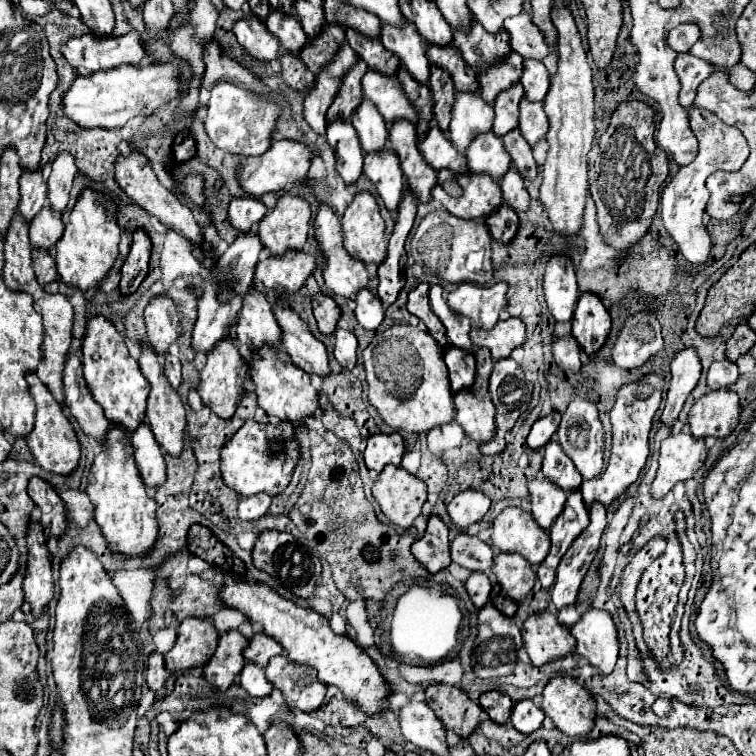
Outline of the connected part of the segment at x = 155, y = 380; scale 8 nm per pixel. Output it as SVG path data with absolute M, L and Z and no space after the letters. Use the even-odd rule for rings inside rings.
M147 342L141 344L141 360L139 360L139 366L141 366L141 372L143 376L147 378L147 382L151 384L151 392L149 392L149 398L147 398L147 424L157 440L157 444L171 456L179 456L181 450L183 450L183 444L185 444L185 426L187 426L187 418L185 418L185 406L179 398L179 394L169 386L167 378L165 378L165 372L163 372L163 366L159 362L159 356L151 350L151 346L147 346Z

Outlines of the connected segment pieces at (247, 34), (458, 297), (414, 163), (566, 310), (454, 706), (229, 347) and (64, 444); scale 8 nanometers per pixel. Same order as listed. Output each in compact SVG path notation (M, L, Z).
M251 16L249 20L237 20L233 26L237 42L257 60L275 60L279 52L279 40L267 30L265 22Z
M465 282L449 292L447 302L457 314L471 318L477 328L491 330L499 320L499 312L507 306L507 288L507 282L497 282L491 286Z
M393 120L389 124L389 144L391 150L401 160L401 168L407 176L407 184L419 202L431 198L431 188L437 182L437 170L425 162L417 150L417 132L409 120Z
M561 254L549 258L543 274L543 294L549 312L557 322L569 322L579 298L573 260Z
M431 684L425 690L425 702L433 708L437 718L461 738L469 738L479 726L481 706L457 686Z
M223 342L223 346L213 350L213 354L207 354L207 364L201 370L199 396L211 412L229 420L237 410L245 376L247 362L239 354L237 346L233 346L233 342Z
M27 374L27 382L31 388L31 394L37 402L37 418L35 418L35 428L33 434L29 434L27 444L35 456L35 462L51 474L61 474L61 476L69 476L77 464L79 464L79 456L81 456L81 446L77 440L77 434L71 426L71 422L67 420L67 416L63 414L61 406L57 404L57 400L51 396L49 388L37 378L37 374Z

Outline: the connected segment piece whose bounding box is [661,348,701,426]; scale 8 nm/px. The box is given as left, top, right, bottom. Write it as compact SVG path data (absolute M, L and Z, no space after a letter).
M685 348L675 354L671 362L671 382L665 398L665 410L663 410L663 424L673 424L683 410L683 404L687 396L693 392L701 376L701 360L693 348Z

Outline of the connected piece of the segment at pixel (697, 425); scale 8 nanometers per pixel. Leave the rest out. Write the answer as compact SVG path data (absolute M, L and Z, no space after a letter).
M715 390L699 398L689 412L693 438L725 438L739 424L739 398L731 390Z

